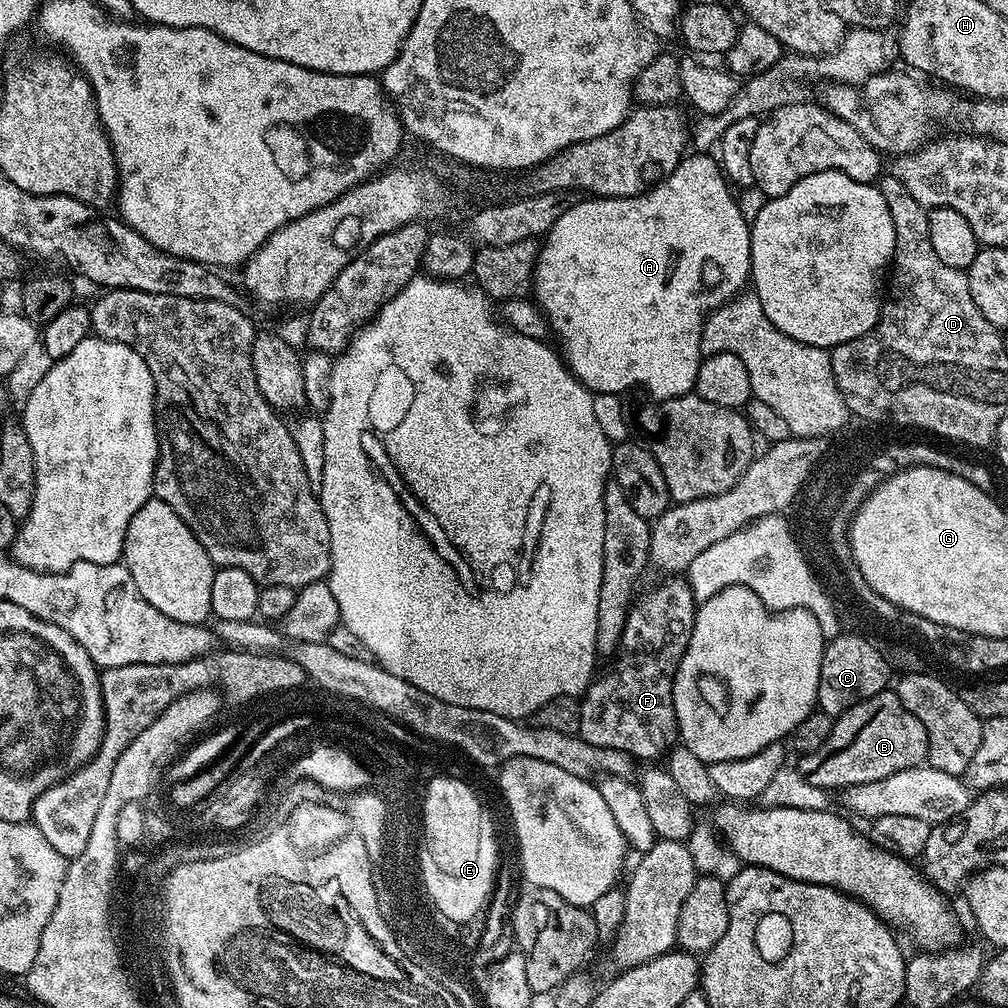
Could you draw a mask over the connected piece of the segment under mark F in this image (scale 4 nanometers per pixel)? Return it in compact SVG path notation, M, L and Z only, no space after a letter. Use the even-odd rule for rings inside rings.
M672 574L661 580L664 581L657 588L650 589L644 597L641 595L628 609L624 633L620 639L618 655L615 657L616 669L605 676L597 675L580 700L582 726L579 736L583 740L594 746L622 750L637 761L648 760L644 762L659 761L656 760L659 756L660 759L667 757L677 743L678 729L672 693L674 678L688 649L698 607L696 595L692 593L692 585L683 575Z

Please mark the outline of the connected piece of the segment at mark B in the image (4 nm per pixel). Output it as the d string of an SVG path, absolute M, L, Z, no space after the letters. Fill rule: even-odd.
M885 690L835 717L830 738L826 738L814 754L800 756L798 767L806 782L819 788L843 790L890 778L890 774L898 774L898 770L919 768L927 758L926 726L902 706L895 691Z

